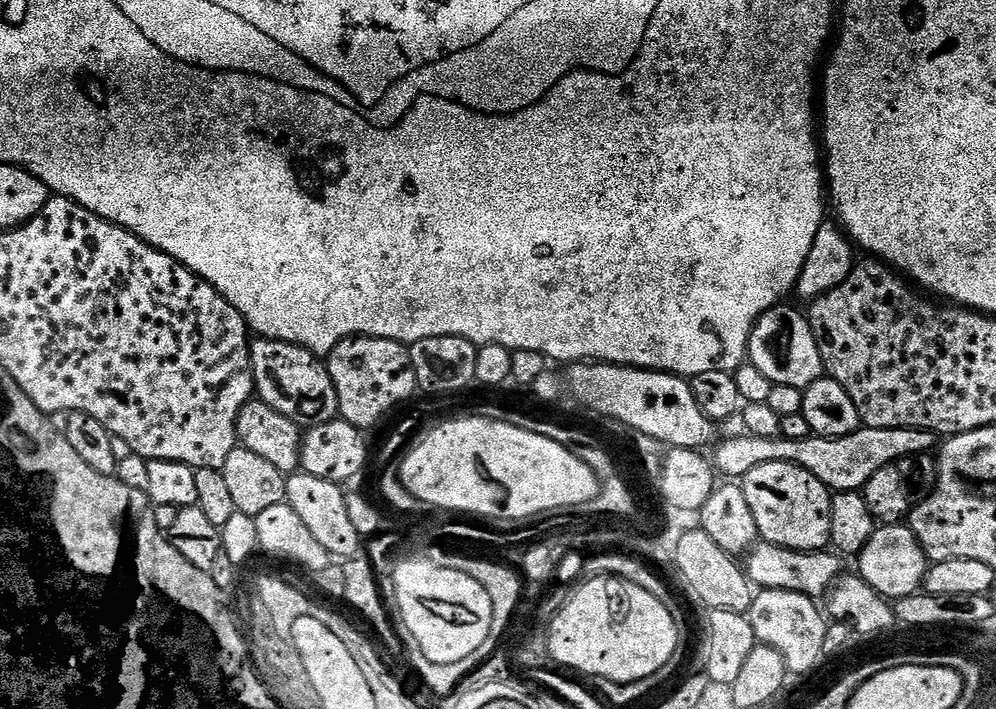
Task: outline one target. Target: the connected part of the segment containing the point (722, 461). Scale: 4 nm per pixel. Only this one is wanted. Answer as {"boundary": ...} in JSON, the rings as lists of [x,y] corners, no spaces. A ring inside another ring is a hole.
{"boundary":[[[859,427],[845,436],[810,435],[804,440],[791,440],[779,435],[772,438],[756,437],[749,434],[732,436],[717,443],[714,463],[728,478],[743,478],[754,466],[766,466],[766,462],[798,464],[818,482],[822,482],[833,493],[858,492],[878,470],[896,464],[902,458],[919,452],[932,452],[937,447],[938,437],[934,432],[921,428],[866,428]]]}

